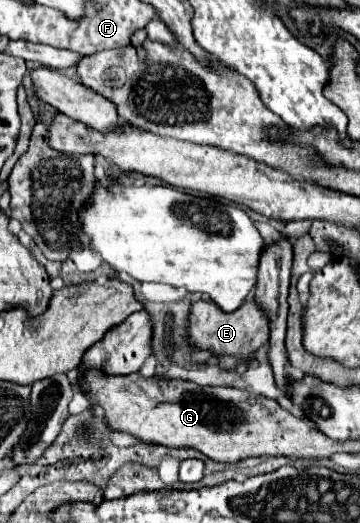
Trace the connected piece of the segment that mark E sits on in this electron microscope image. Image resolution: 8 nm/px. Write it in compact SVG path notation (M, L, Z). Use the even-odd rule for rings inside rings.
M248 297L236 311L226 313L212 301L196 301L192 305L190 313L190 343L200 349L208 349L216 355L240 355L246 357L250 351L258 349L264 341L270 337L270 319L266 311L254 301L254 297Z

